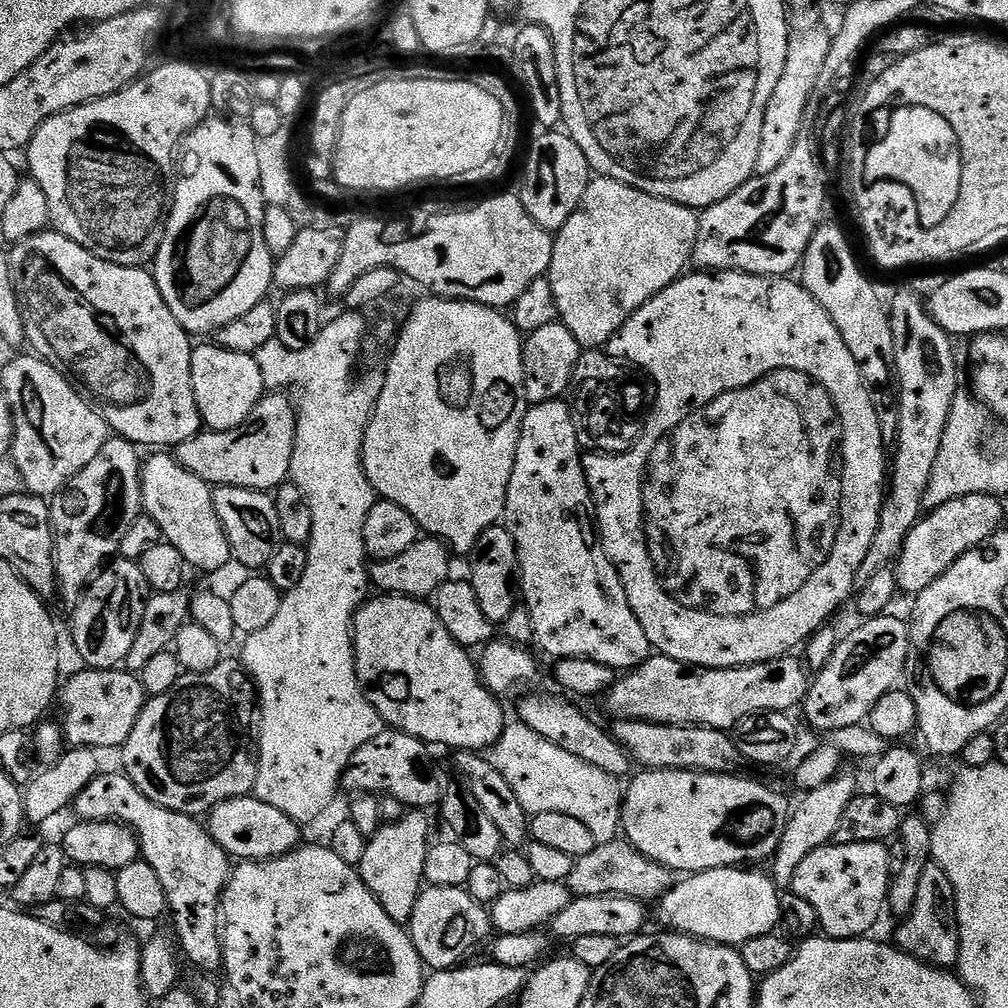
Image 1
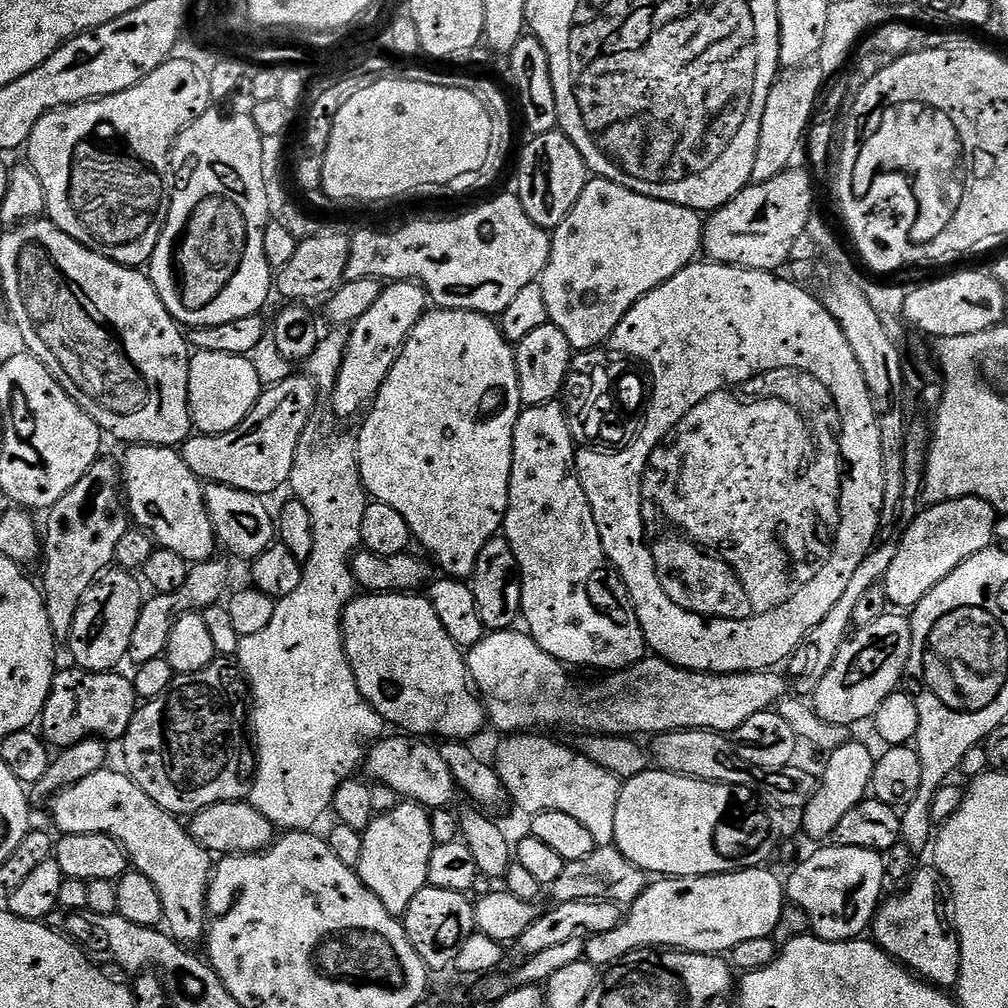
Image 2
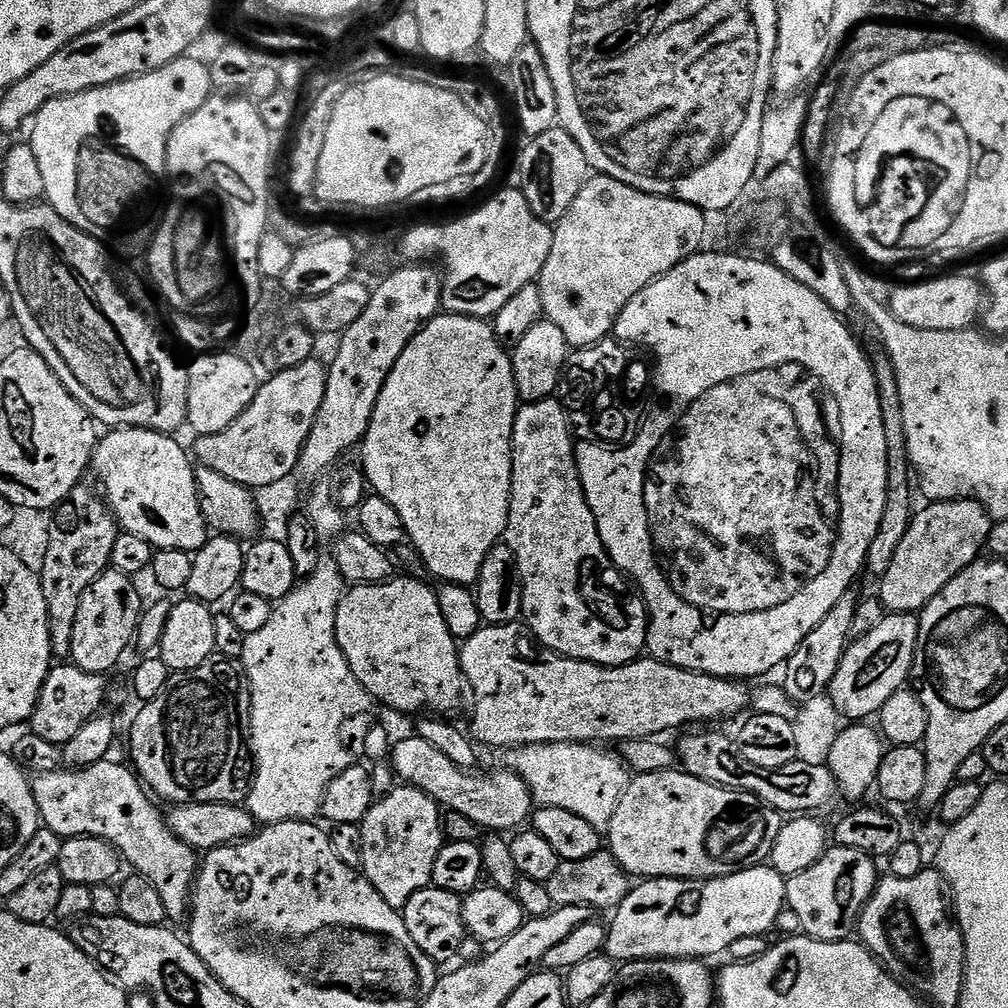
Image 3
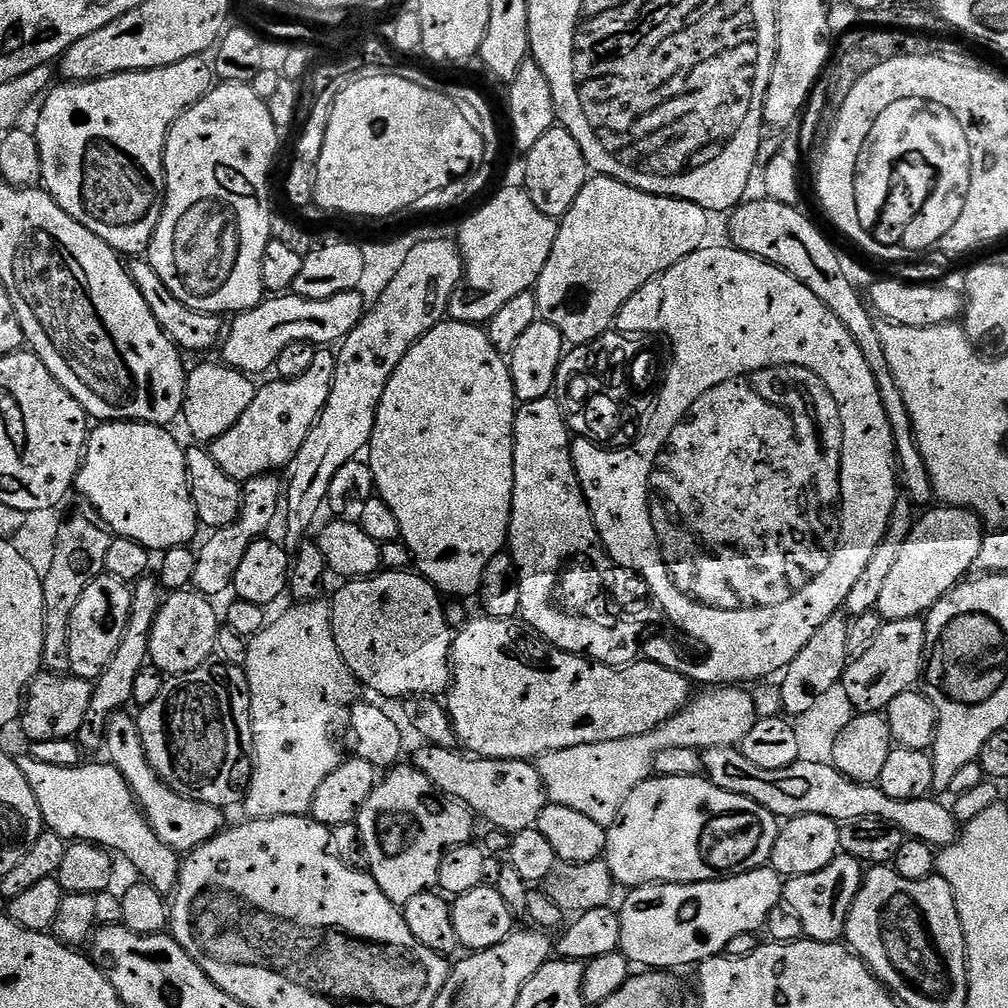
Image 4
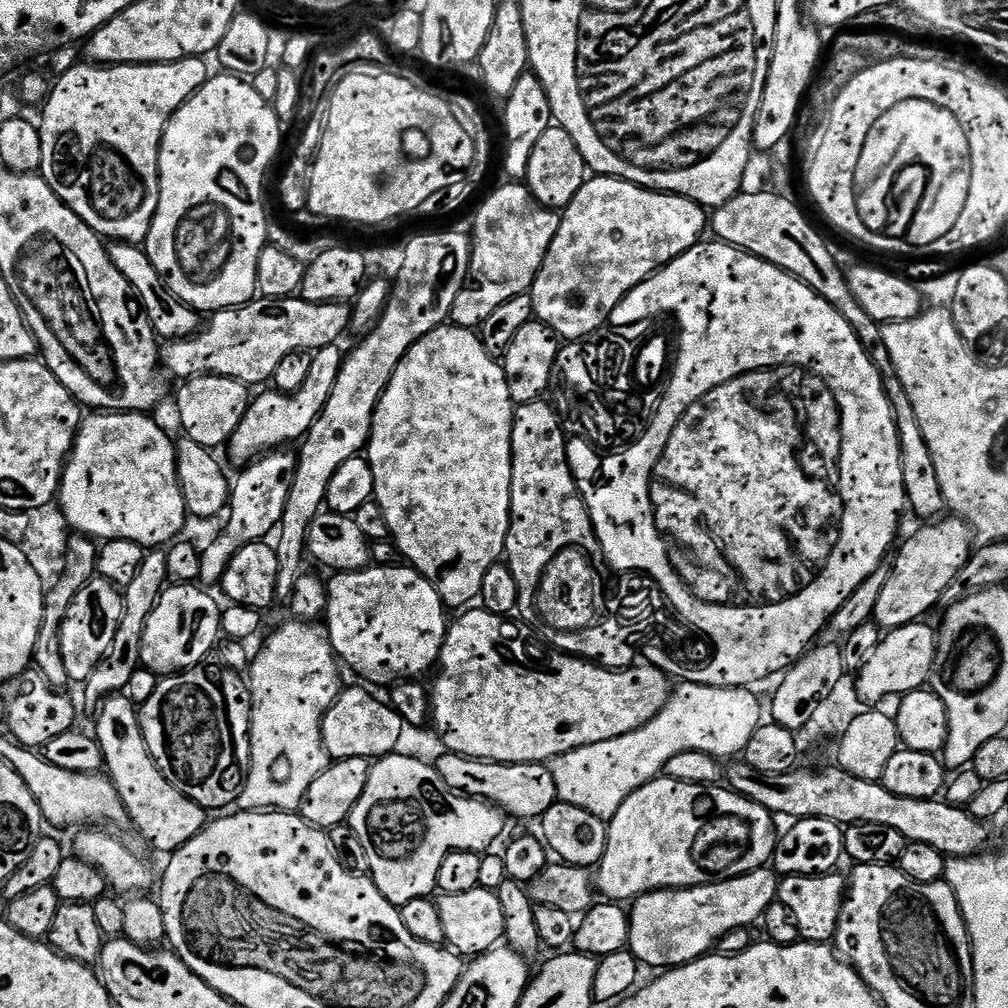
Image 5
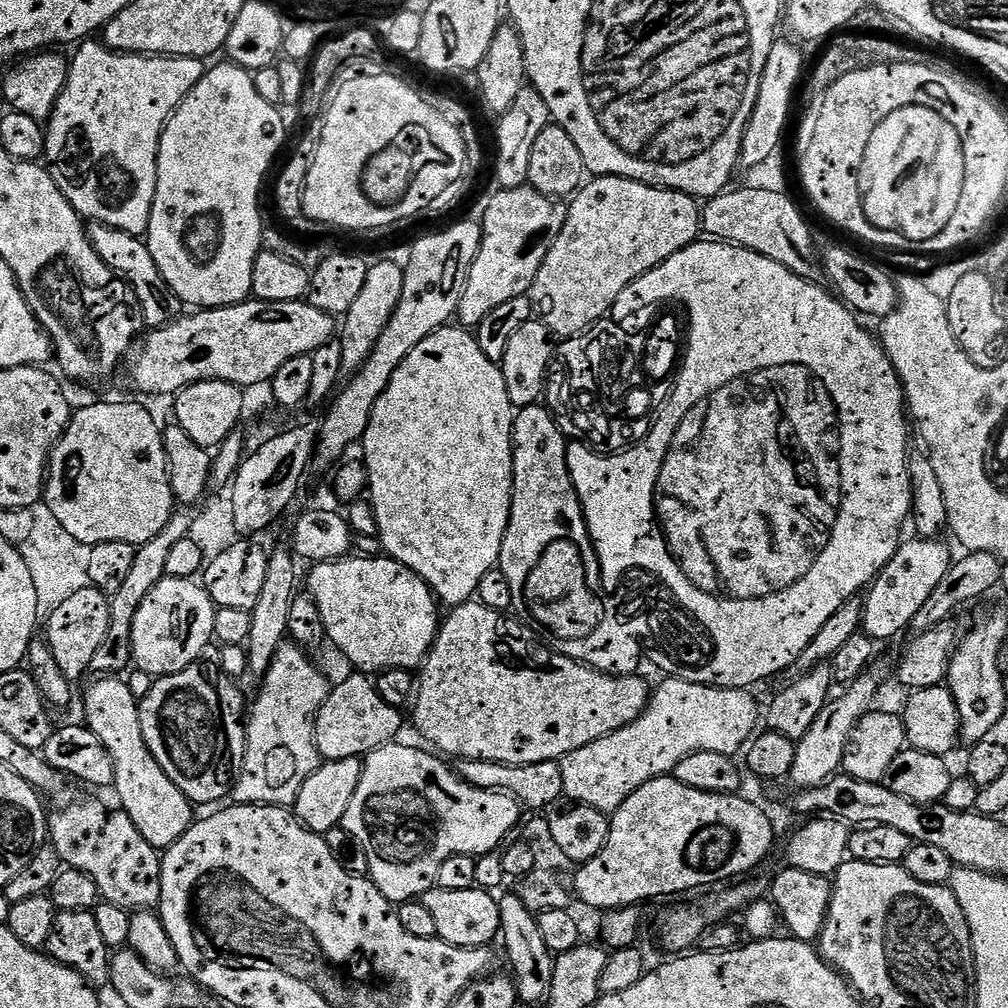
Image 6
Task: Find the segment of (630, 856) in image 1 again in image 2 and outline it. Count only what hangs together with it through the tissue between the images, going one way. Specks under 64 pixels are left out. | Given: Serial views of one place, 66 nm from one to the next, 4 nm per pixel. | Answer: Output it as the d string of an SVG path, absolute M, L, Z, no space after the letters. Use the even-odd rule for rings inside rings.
M614 846L595 848L586 858L570 860L565 863L561 877L550 886L552 897L557 903L582 900L605 900L621 906L629 906L648 888L649 873L643 872L626 854Z

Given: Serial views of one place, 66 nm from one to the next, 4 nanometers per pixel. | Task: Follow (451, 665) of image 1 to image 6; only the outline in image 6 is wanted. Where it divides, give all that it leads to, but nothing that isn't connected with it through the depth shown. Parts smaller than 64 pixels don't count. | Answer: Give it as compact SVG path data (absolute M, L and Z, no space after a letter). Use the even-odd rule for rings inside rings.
M349 554L343 560L327 560L325 564L312 564L310 570L312 573L308 576L307 595L318 606L318 614L322 614L322 622L324 623L324 635L333 644L350 663L353 664L355 671L360 674L379 674L389 672L390 670L398 670L399 668L407 668L416 670L427 660L429 652L432 651L432 643L436 640L436 634L440 631L442 623L442 612L438 607L438 601L428 583L418 574L414 574L414 570L410 570L406 566L402 566L397 560L389 558L387 555L380 556L356 556L357 554Z

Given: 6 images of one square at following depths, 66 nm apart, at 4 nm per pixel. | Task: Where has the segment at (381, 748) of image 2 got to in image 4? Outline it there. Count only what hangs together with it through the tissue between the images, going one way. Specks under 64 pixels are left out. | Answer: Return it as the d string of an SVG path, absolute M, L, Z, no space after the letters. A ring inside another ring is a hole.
M430 744L417 750L414 767L426 774L440 792L461 800L481 821L489 820L507 834L535 828L538 814L542 814L550 802L542 774L535 763L526 760L485 760L460 750Z

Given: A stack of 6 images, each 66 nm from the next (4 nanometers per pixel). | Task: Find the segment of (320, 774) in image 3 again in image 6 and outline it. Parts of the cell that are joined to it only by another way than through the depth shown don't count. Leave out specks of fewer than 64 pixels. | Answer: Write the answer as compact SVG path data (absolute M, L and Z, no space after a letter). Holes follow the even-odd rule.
M285 642L281 644L280 649L276 651L276 660L272 663L271 668L268 669L267 676L263 677L262 683L264 684L260 688L260 693L256 696L256 701L251 701L250 715L246 720L246 731L248 734L248 745L246 746L246 754L244 755L244 768L240 771L240 779L237 780L236 785L232 788L232 795L230 797L233 804L274 804L277 806L292 806L295 805L298 798L298 790L302 790L302 782L306 782L306 778L310 778L310 774L314 774L314 770L320 767L322 763L322 757L320 754L320 746L318 743L318 721L316 715L321 706L326 702L328 693L330 691L330 683L319 672L318 669L312 665L312 660L307 651L301 648L299 644L295 642Z

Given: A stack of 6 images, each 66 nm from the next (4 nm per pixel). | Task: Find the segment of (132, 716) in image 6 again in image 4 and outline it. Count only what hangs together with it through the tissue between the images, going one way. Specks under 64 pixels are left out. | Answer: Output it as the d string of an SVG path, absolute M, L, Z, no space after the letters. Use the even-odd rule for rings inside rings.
M121 710L108 718L103 743L103 747L108 748L107 759L120 771L122 778L126 778L132 796L144 811L144 816L150 822L154 834L162 838L162 842L166 842L166 846L170 846L176 853L190 853L224 831L225 809L180 796L173 788L168 787L168 783L161 780L150 766L142 746L139 723L133 717L131 720L128 714L127 711Z

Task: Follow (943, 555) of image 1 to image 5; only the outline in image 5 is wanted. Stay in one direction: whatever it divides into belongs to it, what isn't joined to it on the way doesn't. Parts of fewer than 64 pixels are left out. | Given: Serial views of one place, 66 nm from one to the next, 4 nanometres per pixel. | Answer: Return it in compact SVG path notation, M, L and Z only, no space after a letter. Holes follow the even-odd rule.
M940 518L935 522L925 523L904 545L899 545L891 561L892 573L886 578L886 586L878 598L874 617L881 629L891 630L907 624L923 621L932 607L940 604L942 594L950 582L966 566L969 556L974 551L974 533L959 518Z

